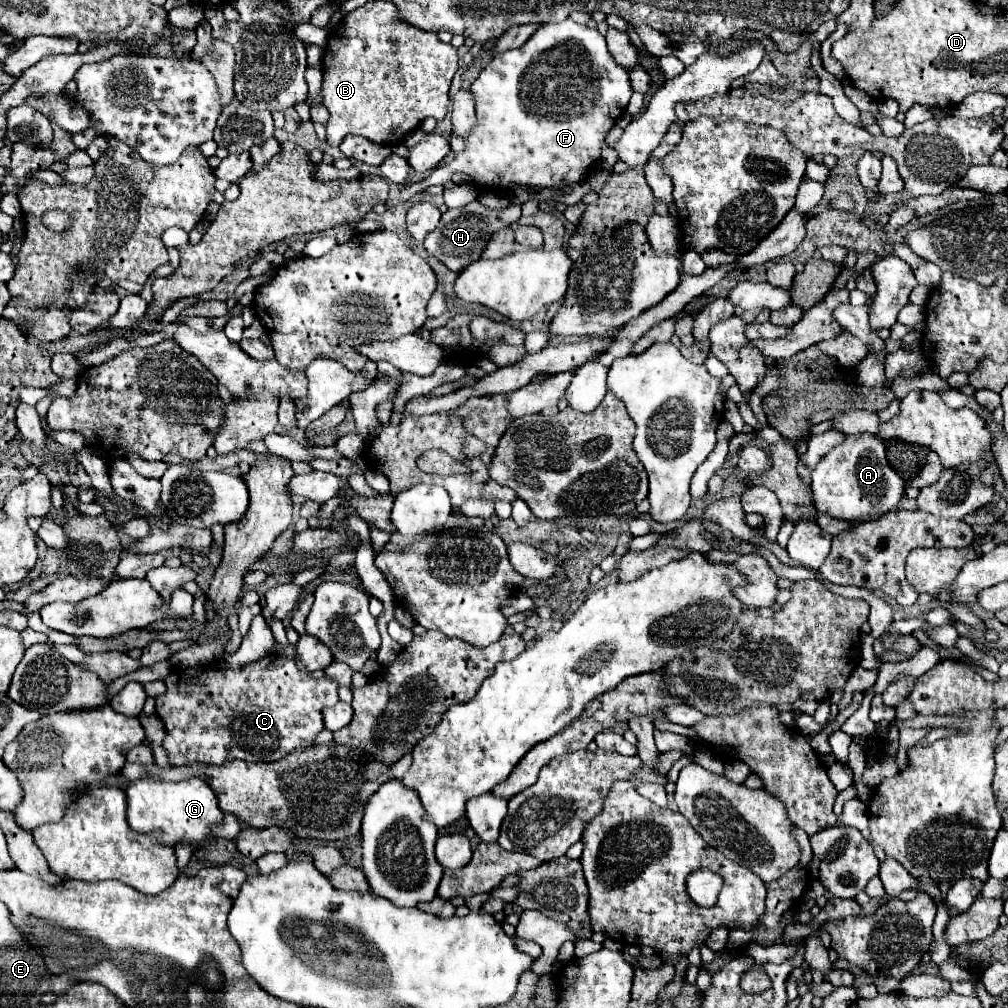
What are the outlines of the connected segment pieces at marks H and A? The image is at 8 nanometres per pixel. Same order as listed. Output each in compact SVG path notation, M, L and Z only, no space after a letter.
M471 202L463 208L447 210L441 216L437 228L431 234L427 234L425 250L427 250L427 254L441 260L449 270L461 272L465 266L475 262L477 258L481 258L481 252L485 250L485 244L493 232L517 222L519 218L521 218L521 204L509 204L503 210L489 210L479 202Z
M873 434L845 436L811 472L811 488L815 506L819 512L827 512L835 518L857 520L857 518L877 518L881 514L897 510L903 490L903 478L889 466L885 456L883 440Z

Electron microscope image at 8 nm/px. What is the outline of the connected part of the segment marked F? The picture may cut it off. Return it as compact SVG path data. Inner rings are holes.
M569 18L557 24L541 24L521 48L497 54L483 68L471 90L475 94L477 124L465 138L463 152L455 154L453 162L439 167L440 185L451 181L453 174L459 170L467 174L471 182L495 192L507 192L511 186L559 190L581 182L583 176L587 176L591 162L601 158L603 134L611 128L611 118L607 118L609 124L605 126L605 114L589 116L589 106L625 106L633 94L627 70L613 60L599 30L575 24ZM579 106L585 106L583 114L579 112ZM449 164L455 170L450 168L445 174L444 167Z

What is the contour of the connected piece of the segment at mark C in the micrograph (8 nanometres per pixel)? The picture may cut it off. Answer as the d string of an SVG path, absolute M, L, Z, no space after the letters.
M269 654L257 662L251 662L247 666L237 666L237 668L219 668L219 666L209 666L205 668L205 672L201 668L175 668L165 680L165 686L167 686L167 692L157 696L157 716L163 720L165 724L165 740L163 740L163 748L167 750L167 756L169 756L169 762L171 766L185 766L185 764L191 764L191 762L205 762L205 764L225 764L225 762L231 762L235 758L239 760L247 760L247 762L275 762L275 760L281 760L285 754L293 752L295 748L299 748L303 744L305 746L311 746L315 736L325 728L323 726L323 718L321 718L321 710L325 706L333 706L339 702L339 696L337 696L337 690L339 690L339 684L325 676L321 680L313 678L309 672L299 672L299 668L295 666L295 660L285 660L277 654Z

